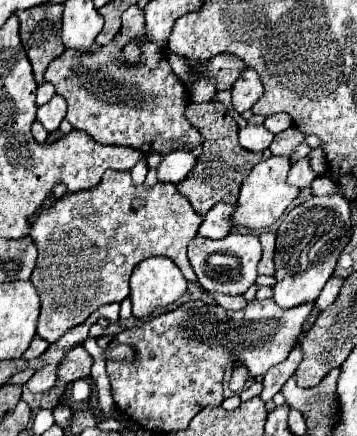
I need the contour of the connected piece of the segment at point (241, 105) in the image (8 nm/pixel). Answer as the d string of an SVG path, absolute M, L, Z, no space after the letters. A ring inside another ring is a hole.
M246 68L240 74L240 80L236 82L236 86L232 88L232 106L236 112L242 114L244 110L250 110L260 100L262 94L264 94L264 86L258 74L252 68Z

